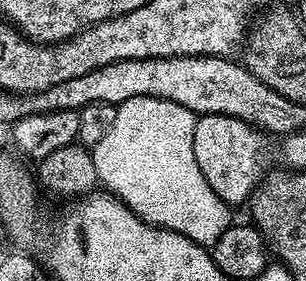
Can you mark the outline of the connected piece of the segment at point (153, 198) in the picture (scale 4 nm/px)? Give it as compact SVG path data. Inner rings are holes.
M134 97L116 108L113 127L109 127L109 135L105 135L105 139L101 139L101 143L97 143L91 149L91 158L93 159L93 167L99 176L98 184L104 190L110 191L118 197L123 204L128 205L145 223L155 225L159 229L172 229L189 239L193 239L198 245L210 247L213 243L217 243L220 235L233 224L233 217L231 217L233 209L232 206L227 205L219 198L217 191L213 191L213 187L209 187L205 175L201 175L201 167L197 167L197 159L193 155L193 131L196 120L196 114L172 101L166 101L160 97Z

